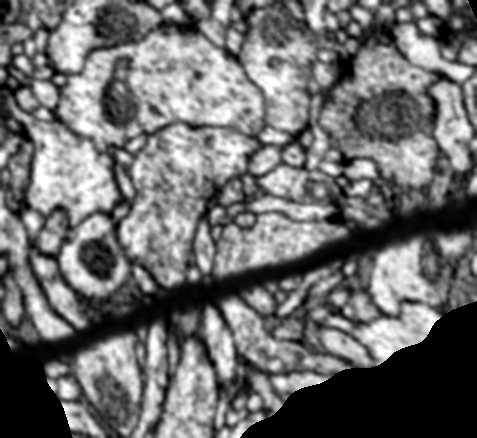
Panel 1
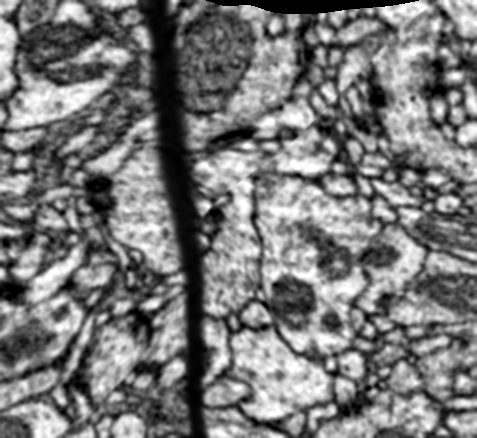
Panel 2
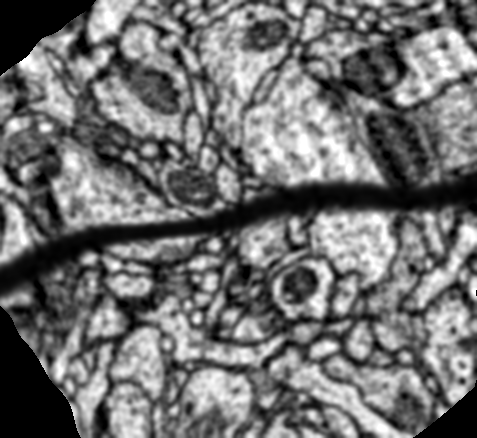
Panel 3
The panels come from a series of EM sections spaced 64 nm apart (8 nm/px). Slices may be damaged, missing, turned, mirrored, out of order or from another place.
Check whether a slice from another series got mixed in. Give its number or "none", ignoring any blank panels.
none

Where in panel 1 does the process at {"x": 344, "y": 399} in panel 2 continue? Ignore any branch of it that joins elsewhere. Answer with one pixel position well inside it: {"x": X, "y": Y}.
{"x": 25, "y": 101}

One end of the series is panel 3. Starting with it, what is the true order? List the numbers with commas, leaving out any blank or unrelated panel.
3, 1, 2

